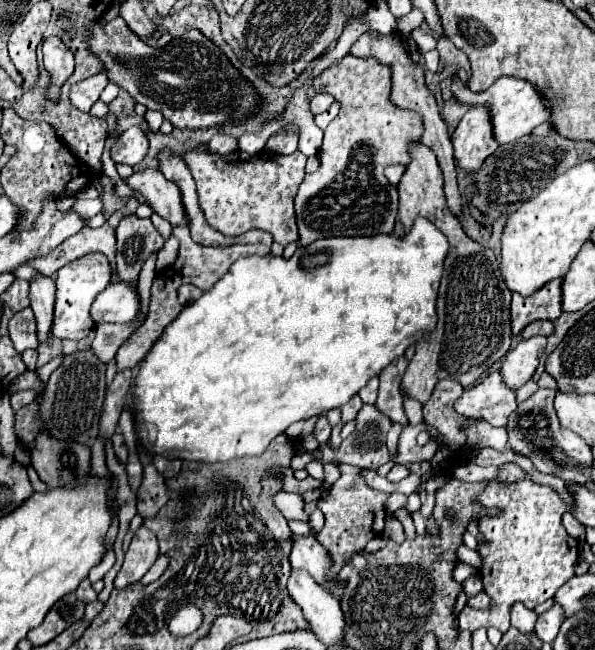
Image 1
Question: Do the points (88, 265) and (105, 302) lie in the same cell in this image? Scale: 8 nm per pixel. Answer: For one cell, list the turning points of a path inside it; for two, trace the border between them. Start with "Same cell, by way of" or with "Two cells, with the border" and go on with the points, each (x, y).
Two cells, with the border (95, 326), (90, 315), (92, 303), (111, 283)

